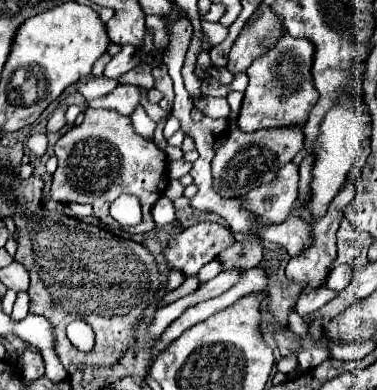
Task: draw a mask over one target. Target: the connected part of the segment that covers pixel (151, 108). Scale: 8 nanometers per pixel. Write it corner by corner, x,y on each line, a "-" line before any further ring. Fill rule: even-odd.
140,87
140,91
142,91
142,99
140,99
140,103
142,103
142,107
146,109
146,113
148,113
154,121
160,121
162,117
168,117
168,115
170,115
170,113
166,113
166,111
162,111
160,105
154,105
154,103
148,101
148,97
146,97
148,91
146,91
144,87

